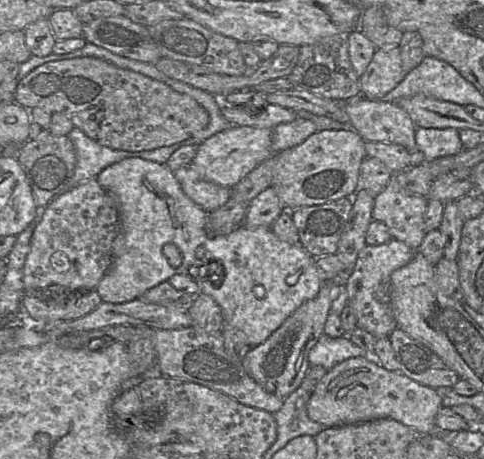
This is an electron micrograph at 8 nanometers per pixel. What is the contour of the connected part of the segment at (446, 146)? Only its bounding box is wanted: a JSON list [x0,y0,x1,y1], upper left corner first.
[415,127,464,162]

